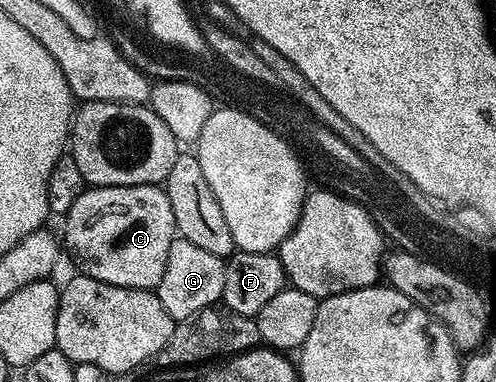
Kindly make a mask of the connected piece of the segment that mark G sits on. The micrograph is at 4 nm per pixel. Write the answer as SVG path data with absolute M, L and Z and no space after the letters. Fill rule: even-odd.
M174 237L171 250L167 253L167 269L163 269L163 281L155 289L163 309L174 321L184 321L198 315L203 309L222 302L223 281L225 280L225 260L199 249L191 241Z

